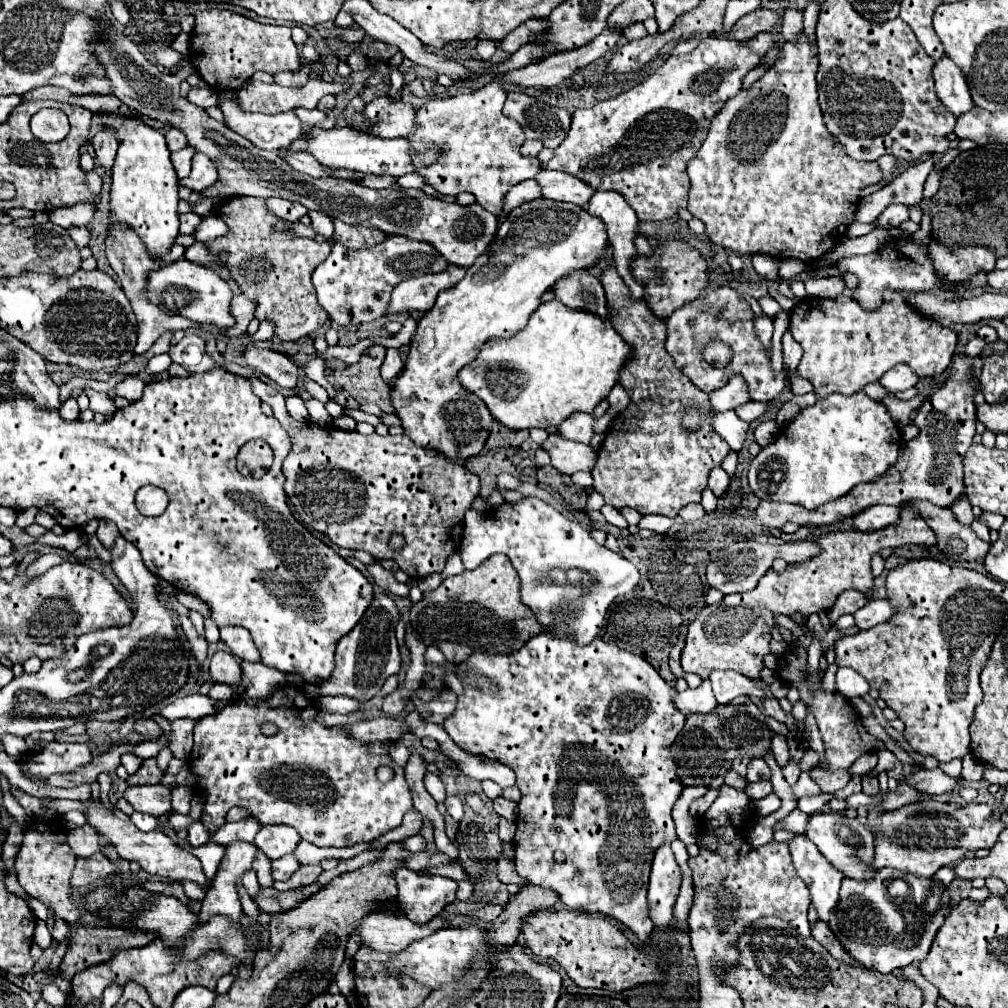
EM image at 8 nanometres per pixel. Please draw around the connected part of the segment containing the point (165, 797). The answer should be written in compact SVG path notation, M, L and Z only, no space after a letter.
M155 784L155 786L129 786L125 790L125 800L131 802L131 806L137 812L161 816L165 812L171 812L171 790Z

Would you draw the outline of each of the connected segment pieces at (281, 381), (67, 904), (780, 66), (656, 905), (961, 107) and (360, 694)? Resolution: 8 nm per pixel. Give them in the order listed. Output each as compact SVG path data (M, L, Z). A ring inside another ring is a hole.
M253 346L243 354L243 358L249 366L261 370L265 376L269 376L281 388L297 388L299 368L293 364L293 360L289 356L267 350L267 348L261 350L261 348Z
M35 822L29 830L23 834L23 846L15 860L19 884L27 890L29 896L43 902L47 908L51 908L59 918L73 924L81 916L81 908L77 908L77 902L71 894L71 872L75 868L75 854L67 844L57 842L57 828L47 822Z
M805 36L797 44L785 42L781 60L749 90L741 90L725 104L721 114L713 118L707 140L689 160L691 192L687 210L705 222L705 234L715 246L731 248L739 254L763 252L777 260L817 260L843 240L847 226L855 220L861 188L881 182L877 162L857 162L829 138L817 104L815 74L819 60L815 52Z
M661 844L653 856L649 878L649 916L657 928L667 928L673 918L673 904L679 894L681 874L671 846Z
M943 54L943 58L935 62L933 76L935 76L937 96L955 116L961 116L973 108L965 76L947 54Z
M377 594L357 626L345 634L335 652L335 670L329 680L319 684L317 696L349 696L367 702L379 694L383 682L401 668L401 654L395 640L395 620L399 610L387 594Z

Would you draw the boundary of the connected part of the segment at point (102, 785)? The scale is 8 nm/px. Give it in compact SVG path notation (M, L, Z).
M99 774L97 782L99 782L99 790L101 790L101 802L103 802L103 805L107 806L107 808L114 809L115 805L113 805L108 799L109 790L111 790L111 774Z

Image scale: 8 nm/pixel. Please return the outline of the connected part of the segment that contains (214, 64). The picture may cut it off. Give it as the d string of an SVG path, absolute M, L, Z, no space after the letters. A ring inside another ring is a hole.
M199 10L195 14L197 24L191 32L189 42L189 62L197 70L197 74L215 90L239 90L255 72L277 74L283 70L299 70L301 60L295 42L291 40L289 26L271 26L259 24L251 18L229 10Z

